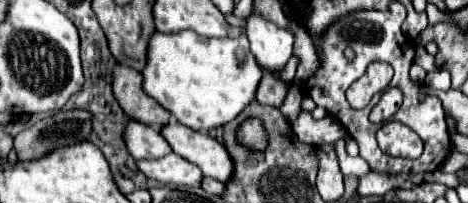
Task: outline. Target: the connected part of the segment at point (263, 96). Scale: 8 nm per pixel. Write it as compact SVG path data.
M264 75L262 83L258 85L256 91L256 101L262 105L272 105L272 107L280 107L282 101L286 97L286 85L282 81L278 81L272 75Z

